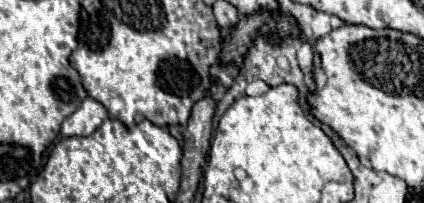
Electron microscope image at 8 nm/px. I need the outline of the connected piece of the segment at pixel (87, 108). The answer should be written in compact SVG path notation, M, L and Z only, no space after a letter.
M85 98L79 110L75 110L69 118L65 118L65 122L61 124L61 134L89 136L91 132L95 132L95 128L99 128L99 124L103 124L105 118L107 118L105 106L93 98Z

